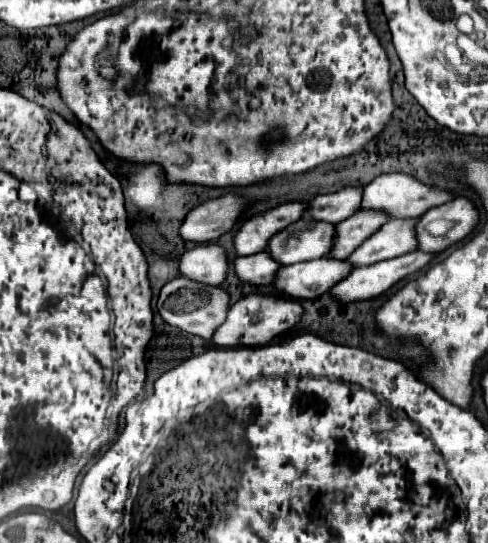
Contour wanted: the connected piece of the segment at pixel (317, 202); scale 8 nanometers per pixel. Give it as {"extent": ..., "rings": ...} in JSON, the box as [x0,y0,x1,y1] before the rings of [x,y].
{"extent":[303,188,363,224],"rings":[[[343,188],[335,194],[323,194],[313,198],[309,204],[311,208],[307,210],[307,214],[303,216],[305,220],[323,220],[323,222],[331,222],[337,224],[339,220],[345,220],[349,216],[353,216],[361,204],[363,198],[363,188]]]}

